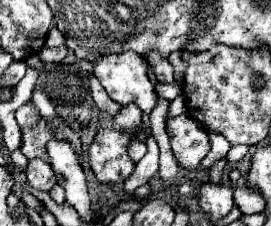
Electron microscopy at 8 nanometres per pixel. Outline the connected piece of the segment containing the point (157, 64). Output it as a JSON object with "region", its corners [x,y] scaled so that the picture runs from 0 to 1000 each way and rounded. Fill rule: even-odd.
{"region":[[[561,230],[546,248],[546,274],[561,283],[561,310],[568,310],[568,336],[583,345],[583,363],[598,363],[598,372],[649,372],[672,398],[672,363],[649,354],[642,301],[620,283],[620,265],[605,265],[598,248],[583,248],[576,230]]]}

